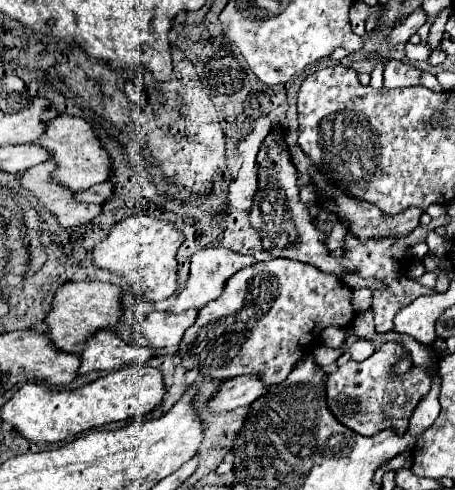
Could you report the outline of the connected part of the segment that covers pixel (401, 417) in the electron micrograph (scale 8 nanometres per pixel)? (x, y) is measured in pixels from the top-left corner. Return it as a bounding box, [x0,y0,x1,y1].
[325,342,431,436]

